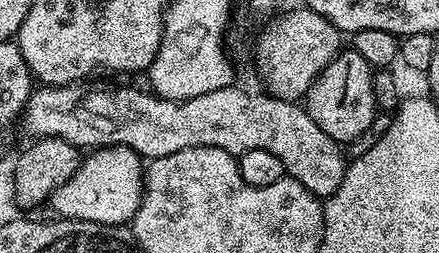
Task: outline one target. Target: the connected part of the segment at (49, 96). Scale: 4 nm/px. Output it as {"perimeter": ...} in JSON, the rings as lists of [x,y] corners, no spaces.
{"perimeter":[[[81,81],[70,83],[67,87],[37,86],[28,98],[22,116],[25,133],[32,135],[28,137],[61,139],[77,149],[129,147],[148,161],[170,157],[170,153],[178,153],[191,147],[213,147],[237,157],[246,153],[246,149],[267,149],[274,153],[274,157],[278,157],[278,161],[282,161],[285,176],[301,183],[312,195],[327,197],[336,192],[338,185],[342,185],[346,155],[341,144],[336,143],[330,133],[325,133],[318,121],[314,121],[314,117],[310,117],[308,110],[299,102],[276,99],[259,90],[243,91],[239,85],[216,89],[190,100],[162,99],[151,90],[139,91],[136,87],[87,87],[88,85]]]}

